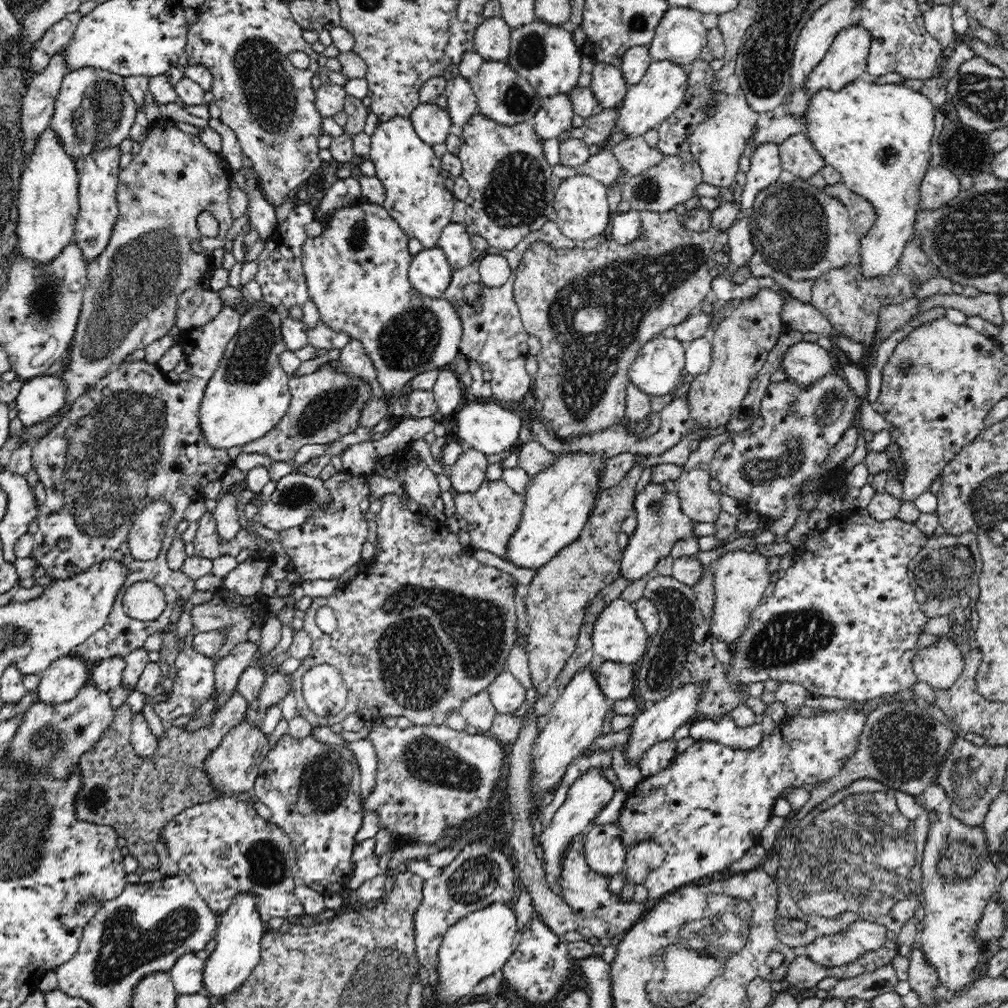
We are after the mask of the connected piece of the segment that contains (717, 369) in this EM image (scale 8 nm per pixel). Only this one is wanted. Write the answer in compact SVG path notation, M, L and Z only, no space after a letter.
M779 285L776 290L760 286L756 296L744 298L711 331L712 364L708 372L697 375L692 380L688 390L692 419L696 419L702 427L716 429L726 425L741 406L742 400L748 395L750 384L764 368L778 338L788 331L782 325L782 311L789 298L789 291Z

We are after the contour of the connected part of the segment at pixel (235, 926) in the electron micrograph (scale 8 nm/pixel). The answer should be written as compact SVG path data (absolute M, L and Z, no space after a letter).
M244 893L234 898L234 904L228 908L226 914L218 916L216 946L206 960L204 960L203 990L206 997L223 1000L224 997L240 991L248 982L255 966L261 957L262 934L267 930L266 924L257 912L257 901L252 895Z

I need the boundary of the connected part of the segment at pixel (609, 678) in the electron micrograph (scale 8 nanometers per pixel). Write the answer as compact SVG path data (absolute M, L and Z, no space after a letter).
M595 659L592 671L604 696L614 702L628 698L634 691L636 666Z

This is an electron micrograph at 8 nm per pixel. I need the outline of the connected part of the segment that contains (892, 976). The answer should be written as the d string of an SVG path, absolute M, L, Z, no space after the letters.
M890 964L877 968L872 974L860 974L852 980L839 981L832 990L827 992L823 1000L842 999L845 1001L852 996L872 1000L880 994L894 992L897 984L896 970Z

